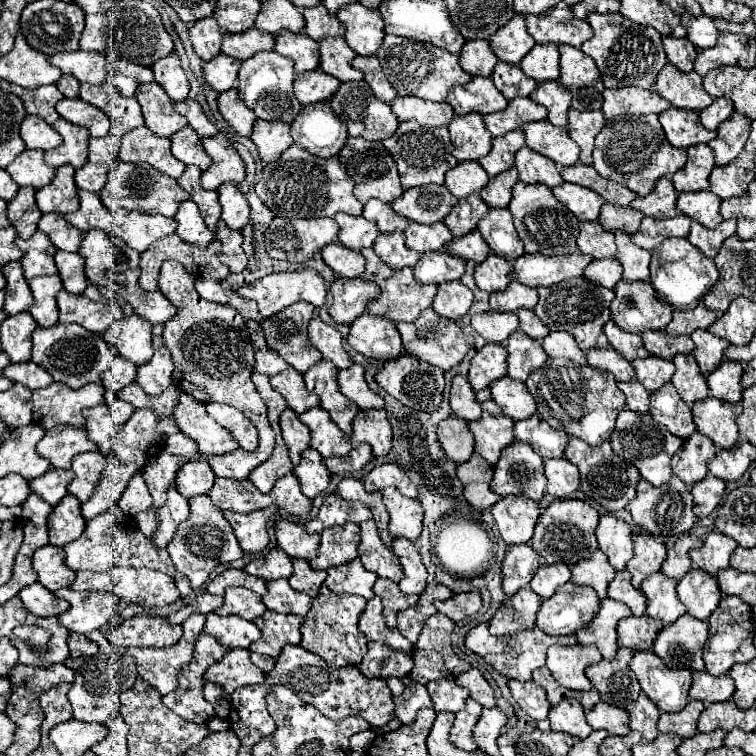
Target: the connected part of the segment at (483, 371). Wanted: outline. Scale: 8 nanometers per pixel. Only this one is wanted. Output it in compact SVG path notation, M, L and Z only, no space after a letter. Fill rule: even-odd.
M485 344L471 360L469 382L473 390L483 390L507 372L507 350L501 344Z

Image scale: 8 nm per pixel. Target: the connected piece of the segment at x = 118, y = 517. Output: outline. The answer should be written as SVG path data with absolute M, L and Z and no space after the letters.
M117 504L111 510L105 510L97 518L89 520L85 532L77 540L73 540L67 546L63 546L63 550L65 550L65 564L71 570L75 570L75 572L79 572L79 570L107 572L111 566L151 568L151 570L159 570L159 572L169 574L175 580L175 586L181 592L181 596L189 596L191 594L191 586L189 586L187 576L177 572L177 568L171 564L169 552L165 548L157 548L153 544L153 540L149 540L139 528L135 528L133 518L123 514Z

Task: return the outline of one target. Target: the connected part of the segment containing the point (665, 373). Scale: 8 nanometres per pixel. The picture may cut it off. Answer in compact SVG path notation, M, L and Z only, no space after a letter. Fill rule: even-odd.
M649 356L645 360L635 360L633 368L635 368L637 380L643 384L647 392L655 392L663 384L671 382L671 376L675 372L675 366L671 360L655 358L655 356Z

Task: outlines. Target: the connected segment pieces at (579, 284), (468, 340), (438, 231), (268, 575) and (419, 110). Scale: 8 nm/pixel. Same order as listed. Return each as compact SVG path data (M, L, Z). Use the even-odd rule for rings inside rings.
M585 276L571 278L567 282L559 282L549 288L537 288L539 304L535 306L535 314L551 328L551 330L565 330L573 334L579 348L583 352L591 348L609 348L609 340L603 334L603 324L609 320L609 304L615 298L613 290L607 290Z
M433 308L423 310L421 316L415 322L399 322L397 330L399 330L401 338L403 338L403 348L405 348L405 352L409 356L417 356L417 360L427 362L431 366L437 366L441 370L455 368L473 346L473 338L469 334L465 334L459 328L457 322L443 320L441 316L435 316Z
M409 222L407 230L407 248L415 250L419 254L431 252L431 250L441 250L443 244L447 244L453 236L451 232L445 228L445 224L417 224L417 222Z
M273 548L265 556L259 556L259 558L251 560L245 566L245 570L253 576L263 578L265 582L279 580L279 578L291 578L291 572L293 572L291 558L281 548Z
M401 96L395 98L391 102L393 114L405 122L405 120L417 120L421 126L447 126L455 112L451 108L451 104L447 102L431 102L431 100L423 100L423 98L415 98L415 96Z

